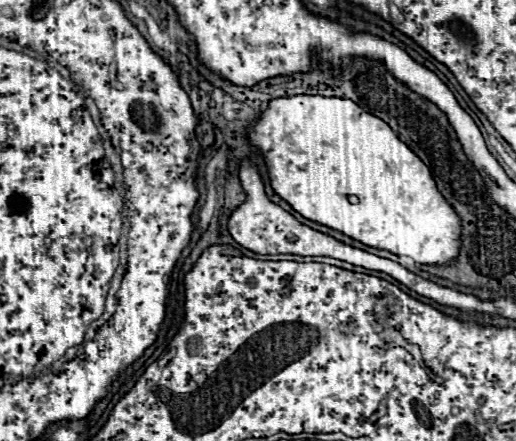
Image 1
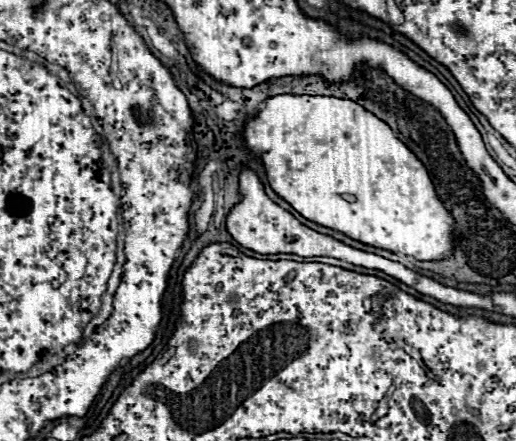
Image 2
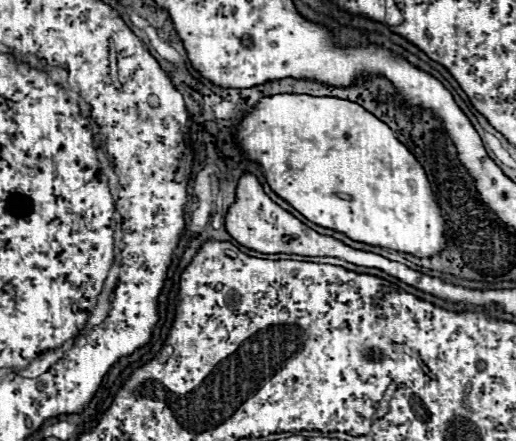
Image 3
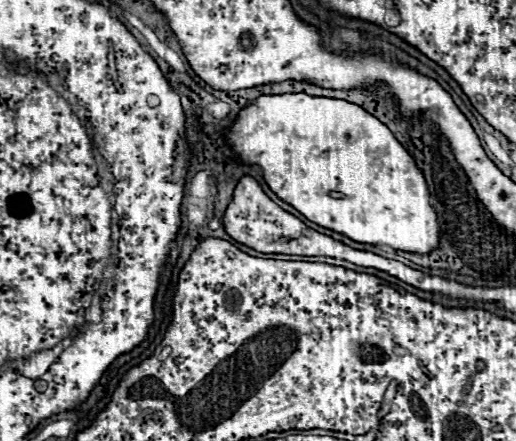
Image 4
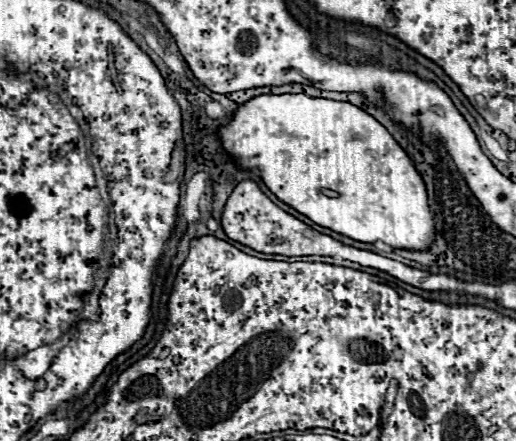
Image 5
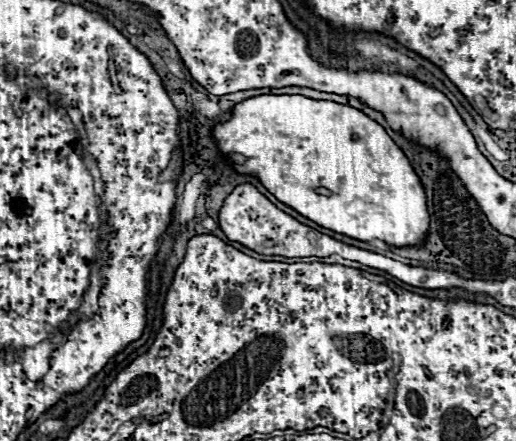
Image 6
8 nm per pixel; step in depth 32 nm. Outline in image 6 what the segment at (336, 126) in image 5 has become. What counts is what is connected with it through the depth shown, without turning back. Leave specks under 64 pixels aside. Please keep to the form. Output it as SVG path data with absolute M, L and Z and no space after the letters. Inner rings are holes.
M260 94L238 102L228 120L216 122L212 138L220 154L238 152L246 156L242 166L232 166L234 172L256 176L280 202L324 228L356 240L382 240L392 246L416 246L428 234L430 218L420 178L386 130L356 108L306 96ZM316 188L324 188L330 194L318 194Z

